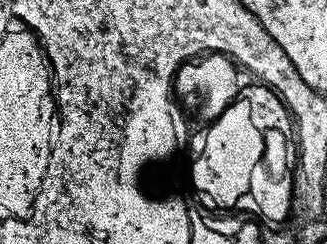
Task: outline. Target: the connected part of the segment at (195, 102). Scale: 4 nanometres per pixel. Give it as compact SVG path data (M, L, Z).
M208 50L204 56L192 56L186 62L180 63L180 68L174 72L174 82L168 84L168 90L174 92L174 96L168 99L170 106L176 102L176 90L178 90L178 100L186 96L186 104L190 104L190 108L186 108L186 122L178 124L174 120L173 132L196 130L196 132L204 132L210 136L216 124L226 116L226 112L238 106L240 102L248 100L250 96L244 96L244 94L256 88L267 90L268 84L260 80L258 76L244 76L244 70L238 70L232 64L232 60L228 58L228 52Z

